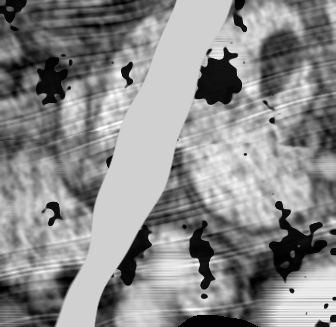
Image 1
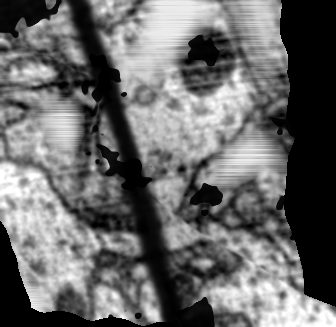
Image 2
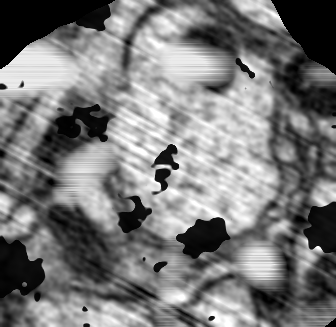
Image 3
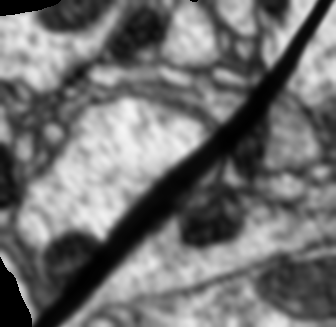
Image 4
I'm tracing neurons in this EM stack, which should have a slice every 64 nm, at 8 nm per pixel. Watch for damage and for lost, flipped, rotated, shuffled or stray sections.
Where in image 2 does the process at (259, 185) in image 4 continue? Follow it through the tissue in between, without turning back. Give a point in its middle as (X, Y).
(51, 96)

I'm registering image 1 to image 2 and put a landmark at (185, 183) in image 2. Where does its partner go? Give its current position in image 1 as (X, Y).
(311, 179)

